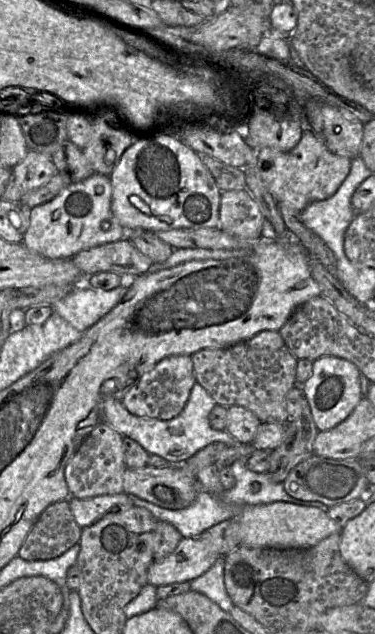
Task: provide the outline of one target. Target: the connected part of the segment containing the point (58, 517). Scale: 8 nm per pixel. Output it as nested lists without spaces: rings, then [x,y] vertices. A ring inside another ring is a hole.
[[[68,501],[49,505],[25,538],[18,556],[26,561],[57,558],[80,541],[82,528],[76,523]]]

